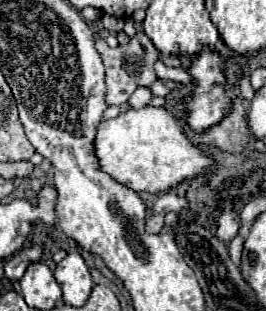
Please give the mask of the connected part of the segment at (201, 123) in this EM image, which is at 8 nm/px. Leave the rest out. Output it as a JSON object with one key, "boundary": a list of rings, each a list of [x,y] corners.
{"boundary":[[[202,50],[198,56],[192,58],[192,66],[188,72],[194,76],[196,90],[186,98],[186,120],[196,132],[204,132],[208,126],[220,122],[228,112],[230,98],[224,92],[224,58],[214,50]]]}

